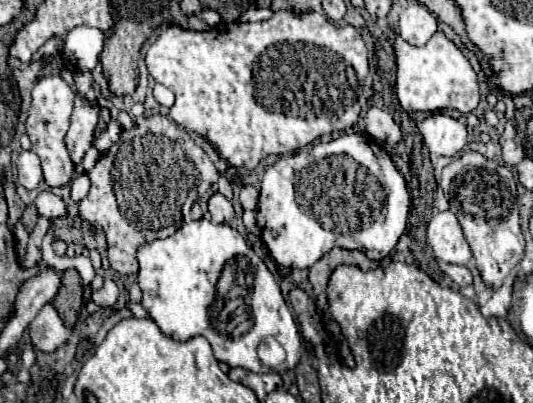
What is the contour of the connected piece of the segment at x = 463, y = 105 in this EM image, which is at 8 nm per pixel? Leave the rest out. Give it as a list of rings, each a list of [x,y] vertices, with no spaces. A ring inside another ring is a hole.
[[[437,31],[423,47],[413,47],[397,37],[393,47],[397,61],[397,97],[407,113],[457,109],[467,115],[479,105],[477,75],[471,69],[467,57],[443,33]]]

